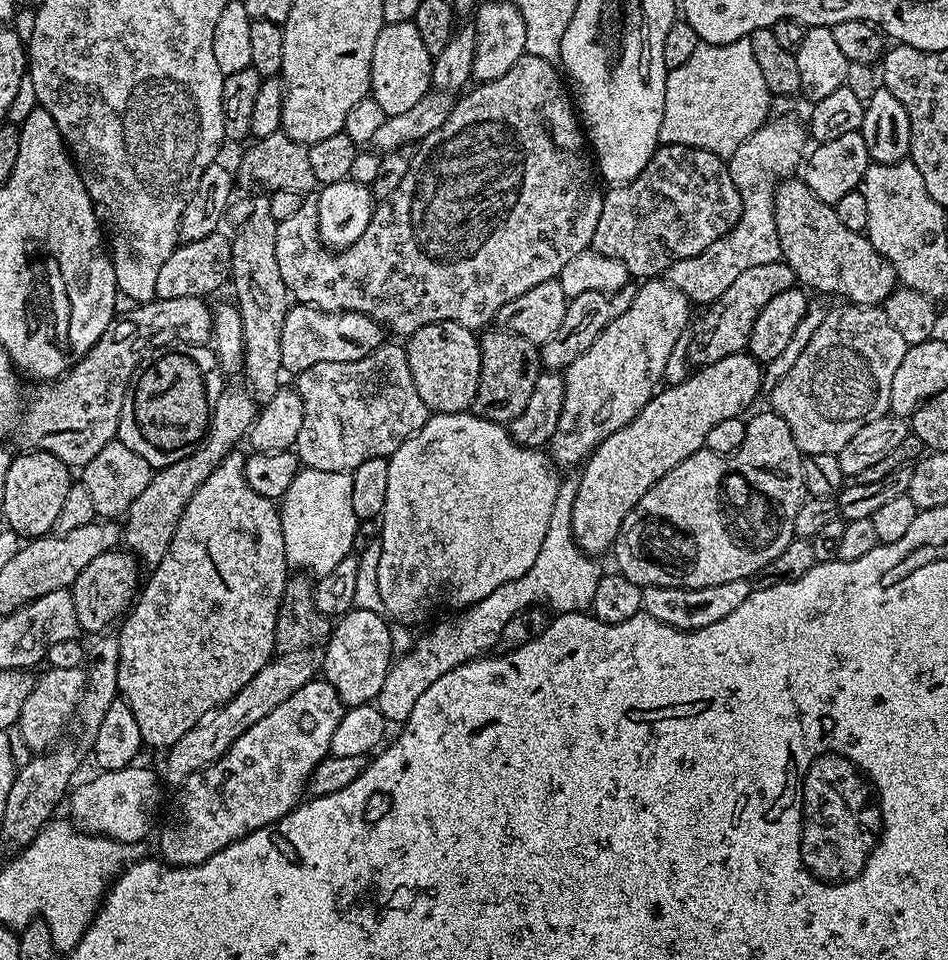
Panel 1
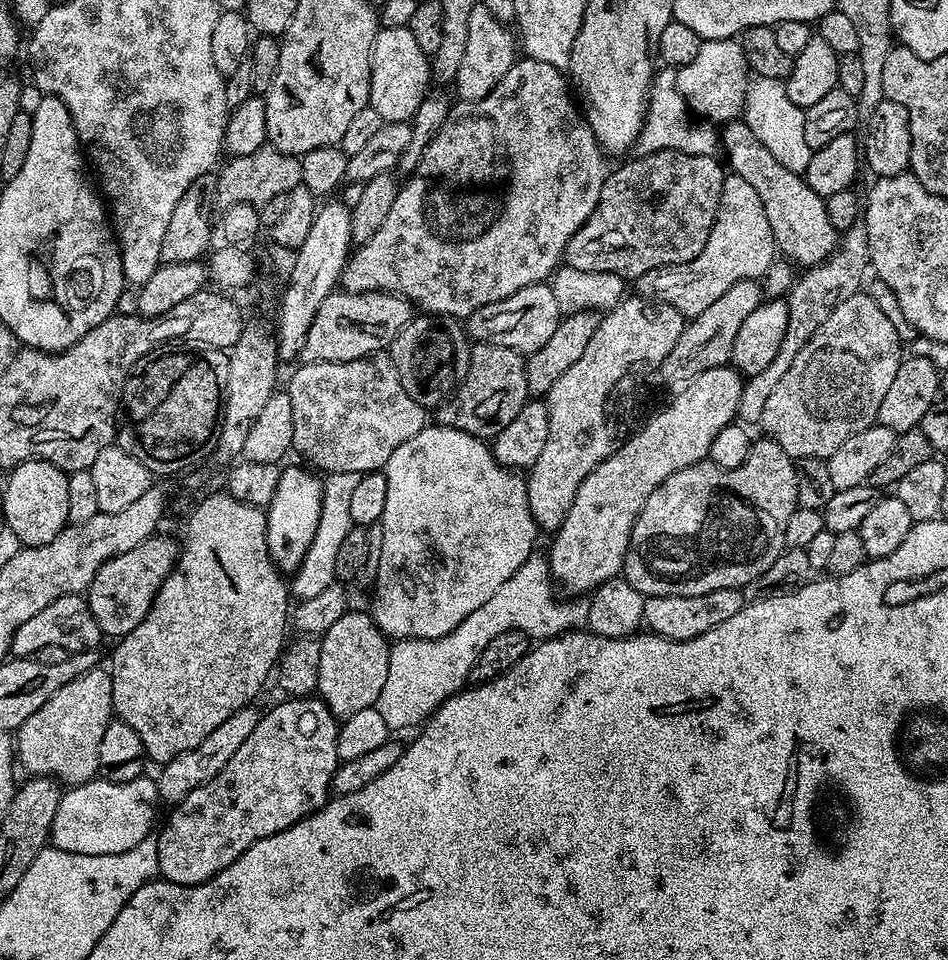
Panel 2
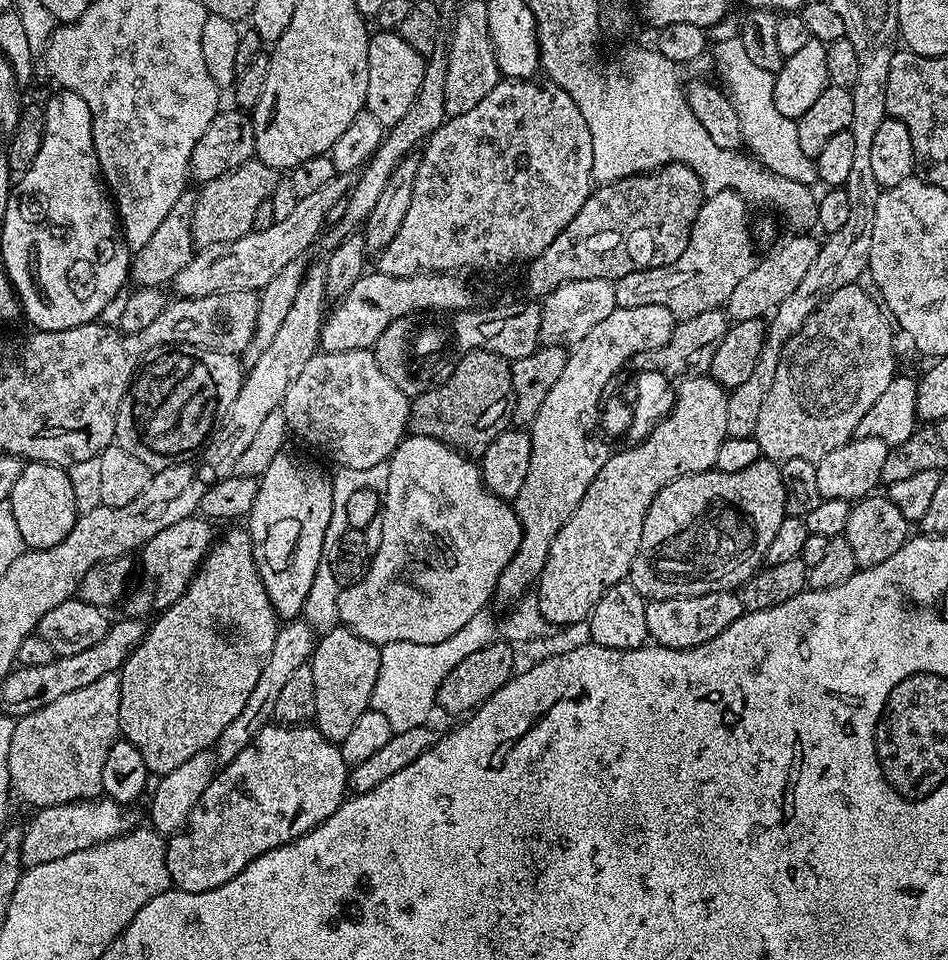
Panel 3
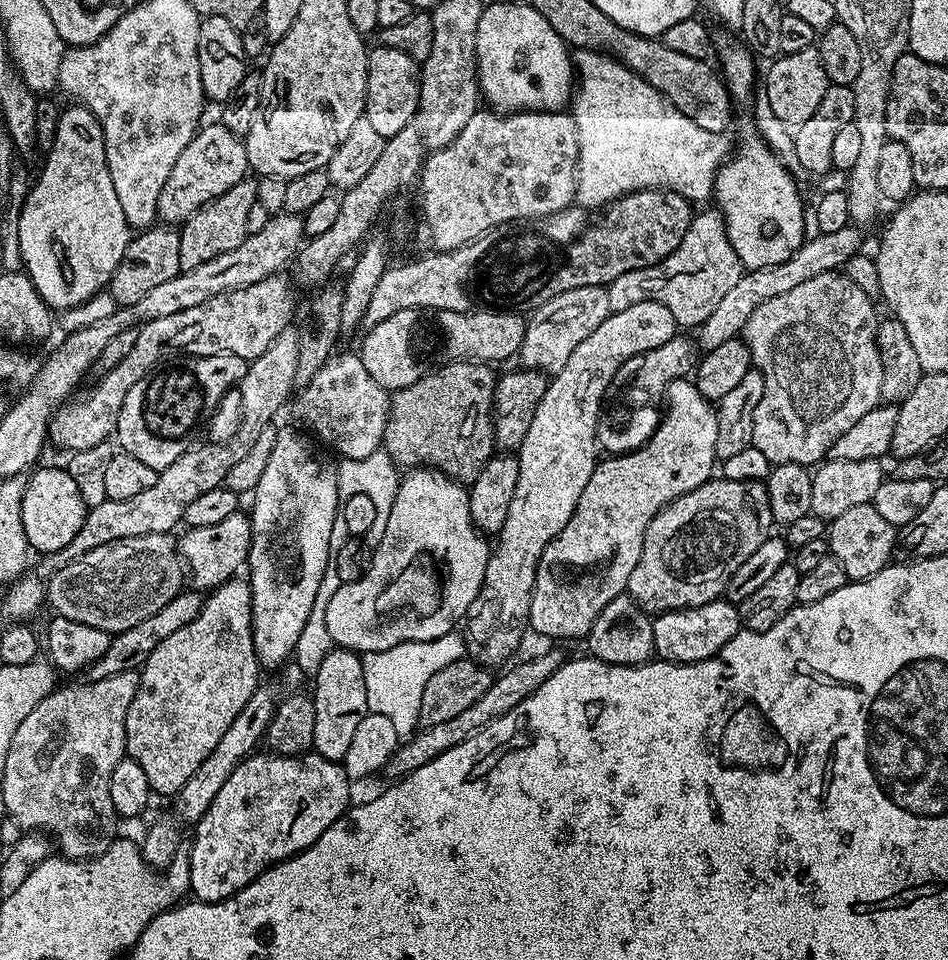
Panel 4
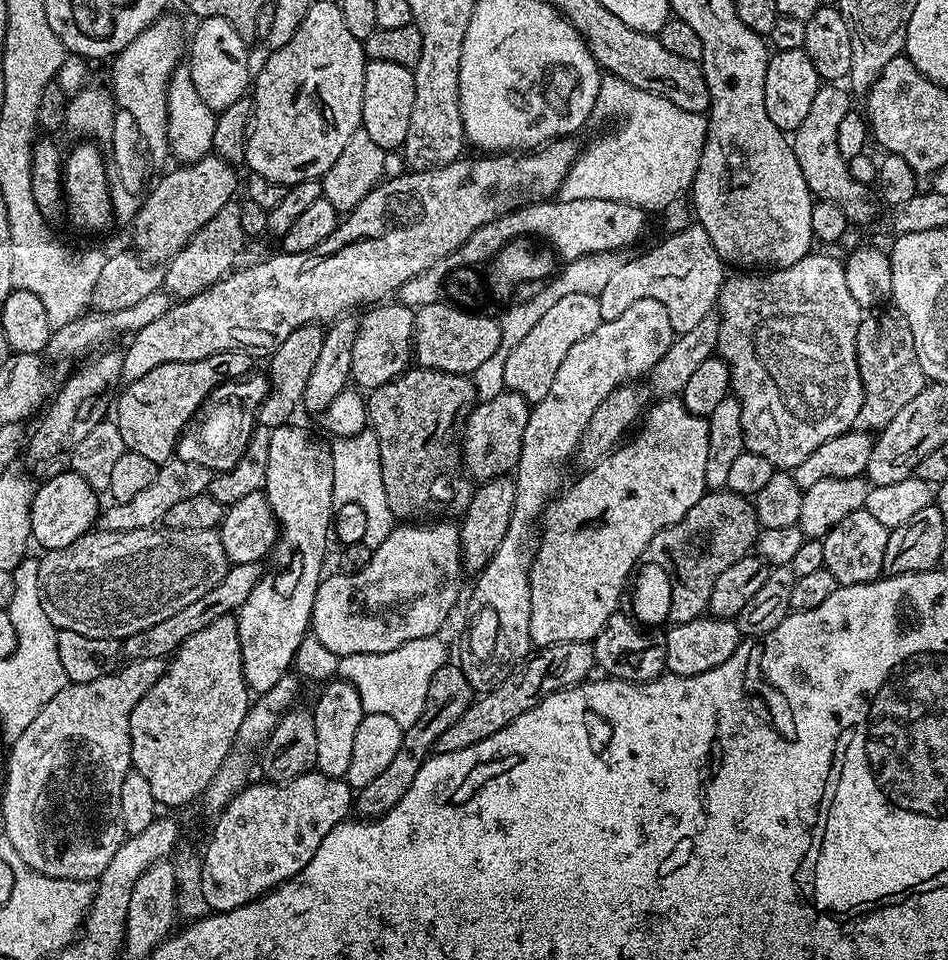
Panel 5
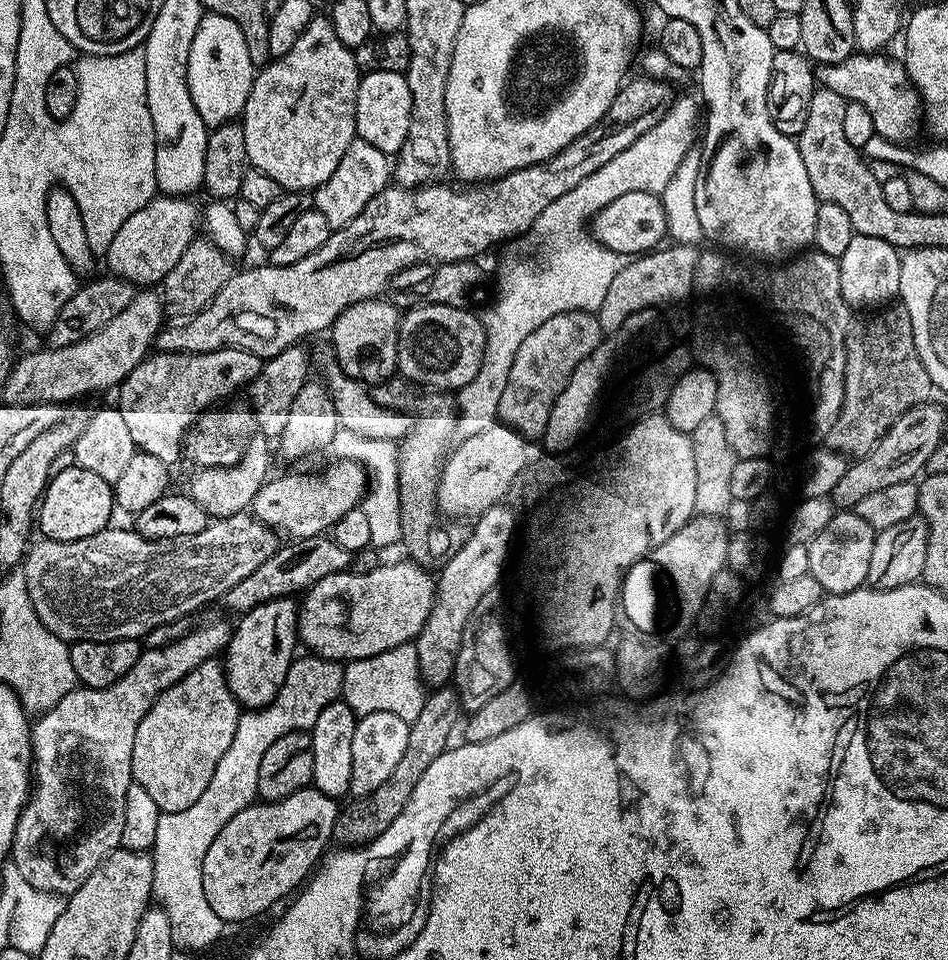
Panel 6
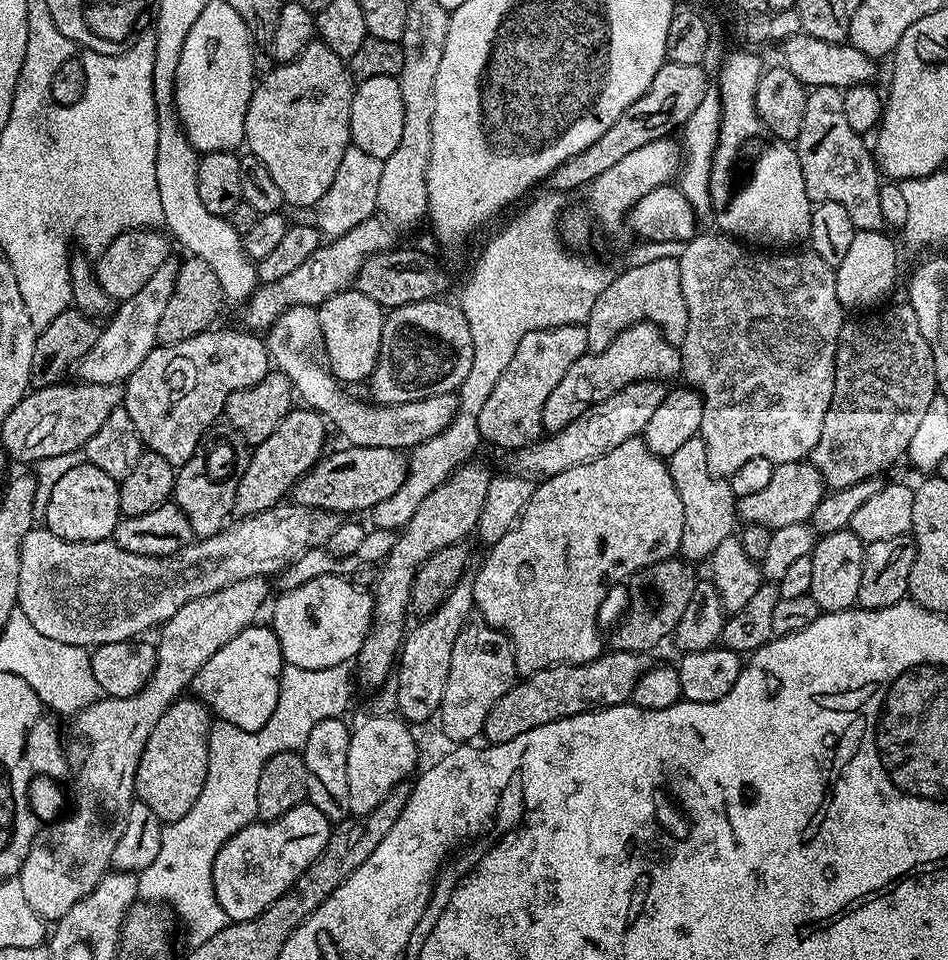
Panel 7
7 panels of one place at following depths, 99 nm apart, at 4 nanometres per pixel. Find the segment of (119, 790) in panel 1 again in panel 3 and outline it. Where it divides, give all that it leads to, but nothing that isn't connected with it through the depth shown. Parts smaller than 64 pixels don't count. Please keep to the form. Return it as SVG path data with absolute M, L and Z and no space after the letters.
M107 798L77 800L75 804L41 808L24 828L20 863L25 869L30 869L42 866L42 862L54 862L57 858L66 858L66 854L78 854L78 850L115 840L117 836L132 831L132 811L131 807L121 807Z

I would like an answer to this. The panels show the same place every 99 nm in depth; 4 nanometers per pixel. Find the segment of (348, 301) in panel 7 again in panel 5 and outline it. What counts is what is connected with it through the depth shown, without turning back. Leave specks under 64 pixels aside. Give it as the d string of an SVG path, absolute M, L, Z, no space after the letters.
M381 302L369 307L363 315L359 317L358 334L354 338L351 379L357 389L371 390L408 371L414 356L412 335L416 313L399 302Z

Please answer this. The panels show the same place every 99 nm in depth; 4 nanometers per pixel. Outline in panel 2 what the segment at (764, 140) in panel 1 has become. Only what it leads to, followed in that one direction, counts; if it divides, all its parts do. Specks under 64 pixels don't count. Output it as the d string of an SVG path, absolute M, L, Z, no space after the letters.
M728 174L722 182L720 204L706 238L706 246L702 246L702 254L690 262L667 264L664 268L655 268L642 274L634 282L634 292L645 300L657 300L674 306L674 310L678 310L685 318L695 318L715 300L722 298L722 294L726 294L734 282L759 281L777 256L778 249L770 230L770 221L766 219L766 210L762 210L762 198L758 198L754 186L750 186L746 178Z

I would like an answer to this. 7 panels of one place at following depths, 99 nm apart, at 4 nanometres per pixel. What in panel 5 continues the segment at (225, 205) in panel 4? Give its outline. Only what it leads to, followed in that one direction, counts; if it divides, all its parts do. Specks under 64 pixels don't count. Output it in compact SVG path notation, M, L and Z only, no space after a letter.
M229 202L226 206L222 206L222 210L218 210L218 214L214 214L214 218L210 218L210 222L206 222L190 238L188 244L178 250L176 256L167 262L163 269L162 288L169 297L180 302L194 298L216 284L217 281L224 279L237 267L236 259L239 258L240 251L243 250L244 243L246 243L239 210L240 205L236 202Z

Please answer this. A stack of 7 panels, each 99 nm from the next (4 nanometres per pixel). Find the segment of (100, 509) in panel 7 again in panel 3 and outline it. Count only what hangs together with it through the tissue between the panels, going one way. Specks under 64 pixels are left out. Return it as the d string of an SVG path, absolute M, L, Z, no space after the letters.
M28 462L21 467L18 482L10 497L14 522L18 522L19 533L32 548L53 548L70 534L78 515L74 506L74 490L70 486L67 471L53 464Z

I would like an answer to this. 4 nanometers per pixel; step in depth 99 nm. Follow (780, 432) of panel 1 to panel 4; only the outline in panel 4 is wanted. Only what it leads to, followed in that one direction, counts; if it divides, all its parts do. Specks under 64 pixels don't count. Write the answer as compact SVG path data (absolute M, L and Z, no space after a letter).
M723 478L707 480L702 486L682 494L670 502L646 526L642 558L630 574L627 595L633 596L637 604L645 610L659 614L674 608L693 608L724 596L724 588L730 582L734 570L766 542L773 531L774 521L770 514L768 489L761 481L747 480L734 482Z

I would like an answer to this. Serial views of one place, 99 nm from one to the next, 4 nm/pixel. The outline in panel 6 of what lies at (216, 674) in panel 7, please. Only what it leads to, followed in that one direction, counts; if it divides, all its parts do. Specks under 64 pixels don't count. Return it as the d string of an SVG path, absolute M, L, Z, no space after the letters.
M285 598L254 606L254 610L243 613L237 619L240 621L235 621L222 663L230 694L240 704L241 709L266 707L278 694L282 682L286 682L286 670L290 670L298 652L297 615L297 601Z

